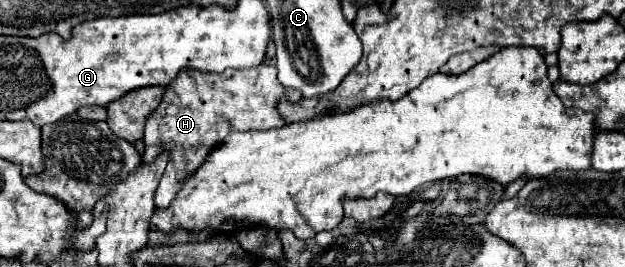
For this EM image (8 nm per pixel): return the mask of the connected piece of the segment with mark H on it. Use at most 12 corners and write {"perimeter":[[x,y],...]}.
{"perimeter":[[277,67],[183,69],[145,125],[155,205],[231,131],[285,125]]}

